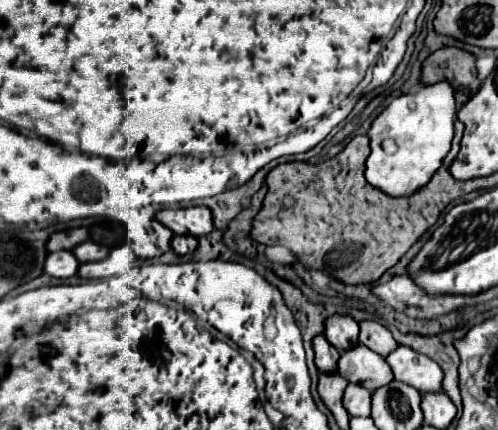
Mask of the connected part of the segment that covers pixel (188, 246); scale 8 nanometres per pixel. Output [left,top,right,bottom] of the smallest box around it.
[172,236,198,256]

